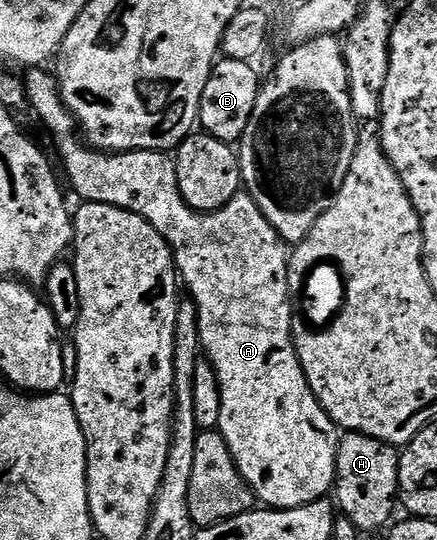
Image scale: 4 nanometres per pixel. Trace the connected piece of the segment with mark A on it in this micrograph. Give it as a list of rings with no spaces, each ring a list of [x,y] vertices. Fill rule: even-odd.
[[[43,68],[28,69],[23,79],[30,109],[39,116],[44,126],[53,134],[55,146],[62,160],[65,161],[65,174],[73,184],[73,190],[78,194],[78,199],[87,202],[111,204],[112,206],[135,212],[147,219],[172,246],[180,281],[184,285],[185,282],[189,285],[188,297],[197,305],[198,320],[200,322],[200,349],[203,351],[205,358],[209,357],[209,362],[213,365],[214,372],[217,373],[217,390],[221,393],[221,407],[217,410],[217,424],[215,426],[225,437],[227,448],[230,449],[230,456],[236,462],[243,480],[256,495],[256,501],[275,510],[290,510],[296,506],[306,506],[309,502],[324,499],[328,495],[325,493],[328,490],[330,493],[337,481],[337,458],[341,432],[334,418],[322,408],[320,400],[313,395],[305,370],[301,367],[301,355],[297,353],[297,342],[295,337],[293,338],[293,302],[289,284],[291,254],[288,245],[275,232],[274,226],[270,224],[267,216],[261,211],[258,199],[255,196],[253,198],[251,195],[246,194],[246,192],[240,192],[220,210],[211,210],[208,213],[194,210],[188,205],[184,196],[180,194],[180,188],[177,186],[176,161],[168,153],[159,150],[126,150],[124,152],[105,153],[96,148],[90,148],[85,144],[79,146],[80,137],[76,134],[76,119],[65,107],[61,98],[58,79],[54,75],[52,77]]]

